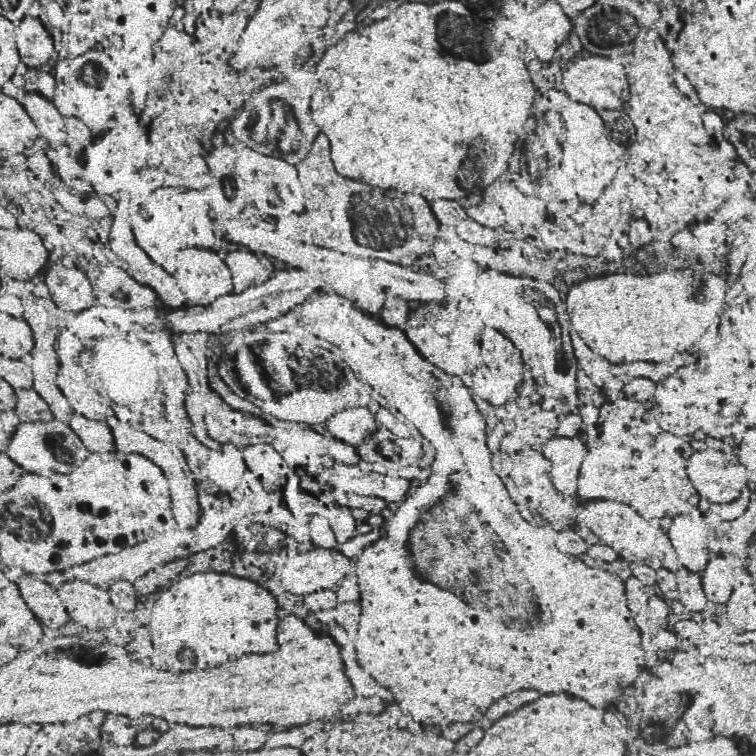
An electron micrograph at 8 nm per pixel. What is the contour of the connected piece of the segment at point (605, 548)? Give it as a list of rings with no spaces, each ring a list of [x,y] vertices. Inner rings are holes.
[[[602,542],[590,546],[590,548],[588,548],[588,554],[590,554],[594,560],[604,560],[604,562],[616,562],[616,560],[618,560],[616,552],[614,552],[608,544],[602,544]]]

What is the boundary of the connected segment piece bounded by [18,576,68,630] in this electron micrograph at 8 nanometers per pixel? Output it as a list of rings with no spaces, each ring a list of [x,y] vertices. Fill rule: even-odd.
[[[22,576],[18,580],[18,588],[24,602],[34,612],[34,616],[42,622],[42,626],[50,630],[58,630],[68,622],[68,612],[60,606],[54,590],[46,582],[34,576]]]

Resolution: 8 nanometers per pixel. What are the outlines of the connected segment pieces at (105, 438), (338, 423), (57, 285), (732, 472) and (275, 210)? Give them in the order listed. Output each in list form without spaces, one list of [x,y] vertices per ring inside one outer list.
[[[72,414],[68,420],[70,428],[74,428],[76,436],[86,444],[90,452],[106,452],[114,450],[114,436],[106,420],[90,420],[80,414]]]
[[[346,408],[334,414],[324,426],[334,438],[356,446],[376,428],[376,420],[368,408]]]
[[[52,264],[44,274],[44,282],[60,310],[84,310],[96,300],[94,284],[76,266],[64,268],[62,264]]]
[[[710,448],[696,450],[686,464],[686,472],[696,492],[712,504],[736,500],[746,486],[740,470],[722,452]]]
[[[248,148],[236,162],[238,176],[244,176],[248,182],[248,194],[252,196],[256,208],[262,214],[278,218],[278,214],[300,214],[304,212],[304,200],[302,200],[302,184],[298,178],[298,170],[288,164],[282,158],[274,156],[262,156]]]

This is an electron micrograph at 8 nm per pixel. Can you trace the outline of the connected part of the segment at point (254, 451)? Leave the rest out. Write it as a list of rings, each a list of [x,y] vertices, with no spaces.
[[[266,442],[248,444],[242,450],[242,454],[248,470],[270,490],[278,490],[286,482],[288,468],[284,466],[284,462],[278,458],[276,450],[270,444]]]

